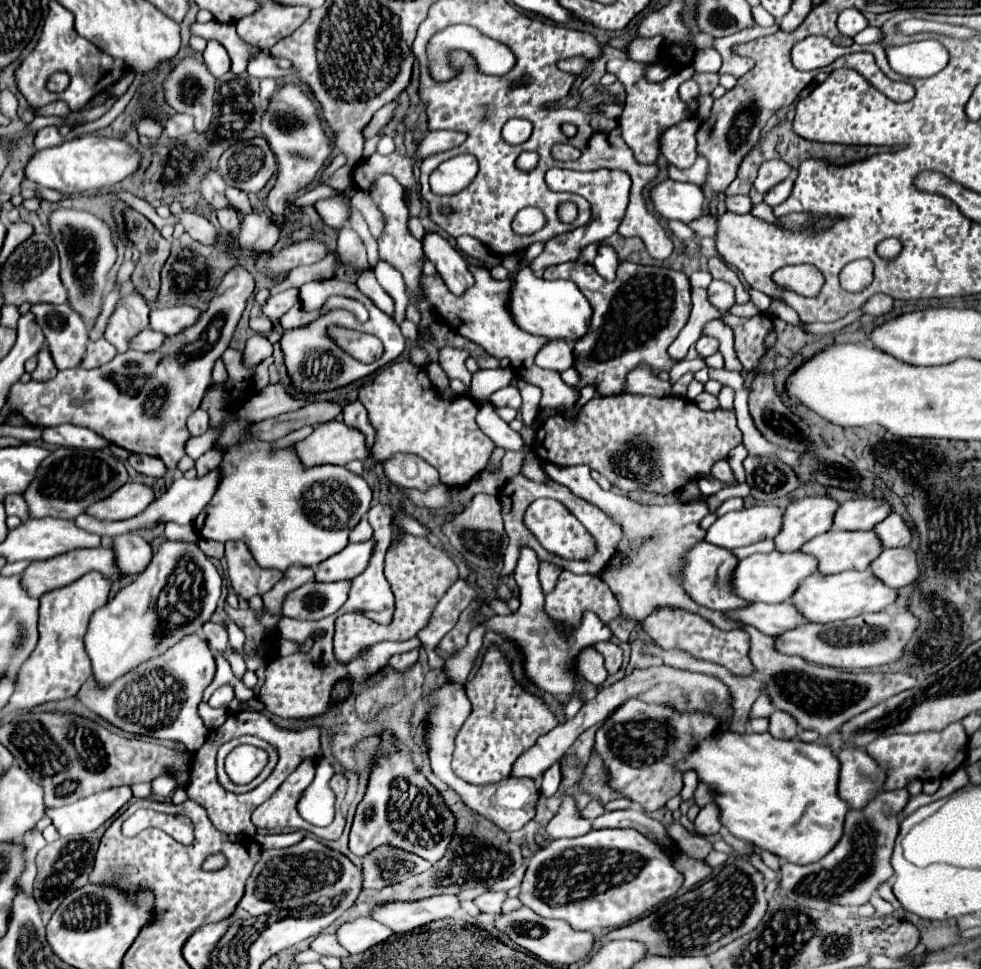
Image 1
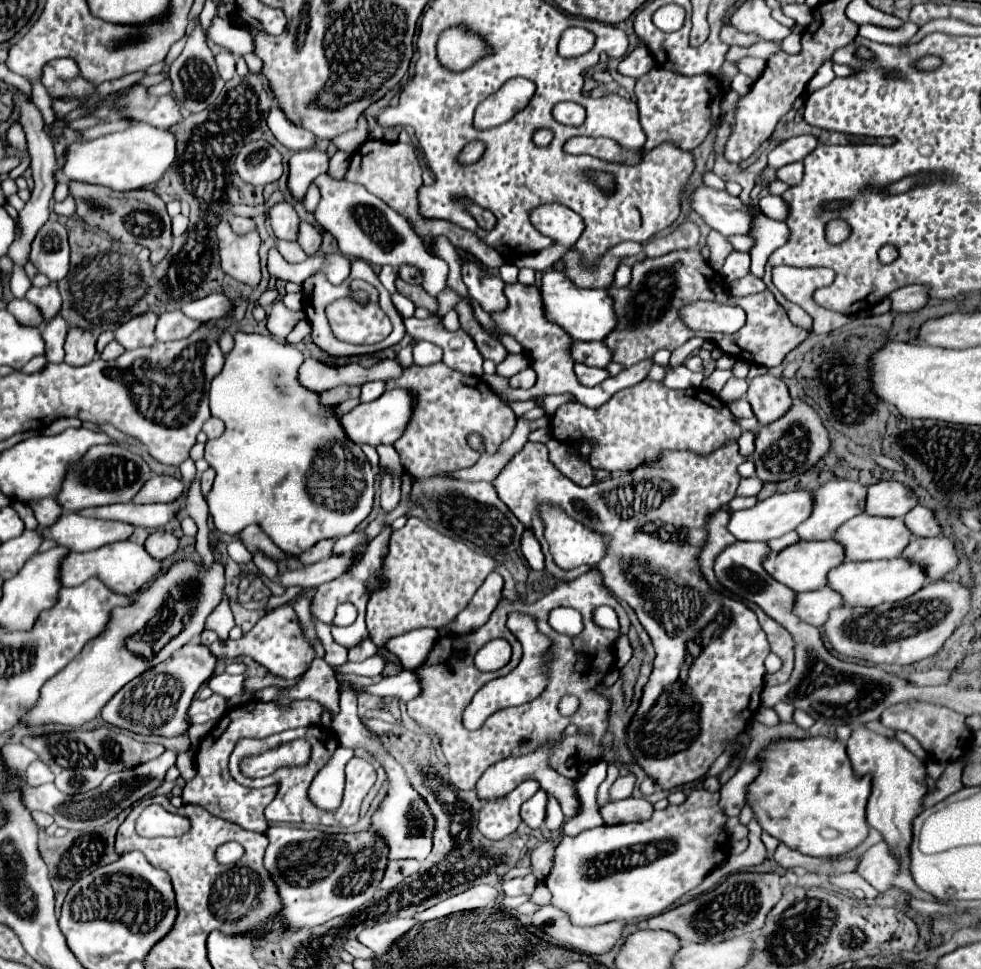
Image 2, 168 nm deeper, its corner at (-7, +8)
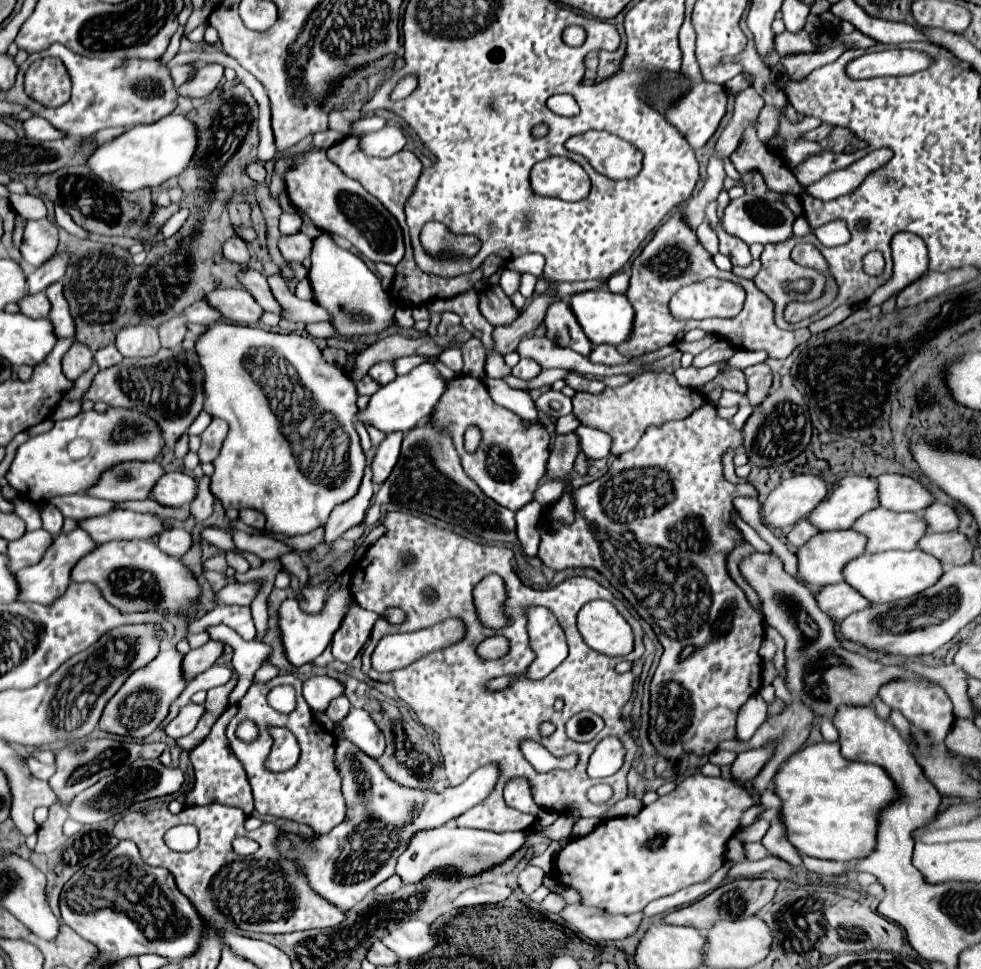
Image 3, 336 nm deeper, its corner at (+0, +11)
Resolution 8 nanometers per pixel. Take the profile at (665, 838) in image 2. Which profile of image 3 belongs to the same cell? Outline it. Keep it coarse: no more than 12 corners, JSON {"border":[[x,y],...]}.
{"border":[[683,778],[565,846],[583,904],[641,912],[711,878],[757,800]]}

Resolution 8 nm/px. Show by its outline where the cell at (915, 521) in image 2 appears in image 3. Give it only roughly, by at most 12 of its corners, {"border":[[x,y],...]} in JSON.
{"border":[[931,504],[923,512],[929,532],[957,530],[961,516],[949,504]]}

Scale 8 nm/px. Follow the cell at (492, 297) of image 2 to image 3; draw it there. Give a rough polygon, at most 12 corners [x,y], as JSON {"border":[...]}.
{"border":[[497,286],[481,292],[481,314],[493,326],[509,326],[519,310]]}

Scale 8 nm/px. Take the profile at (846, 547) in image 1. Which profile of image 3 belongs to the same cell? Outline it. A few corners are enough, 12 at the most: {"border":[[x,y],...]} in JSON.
{"border":[[879,506],[853,530],[867,552],[915,550],[927,532],[919,512]]}

